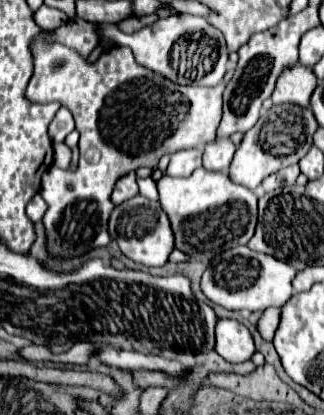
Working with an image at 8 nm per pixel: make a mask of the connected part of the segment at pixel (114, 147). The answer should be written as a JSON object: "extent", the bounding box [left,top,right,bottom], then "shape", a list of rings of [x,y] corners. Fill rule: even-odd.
{"extent":[26,44,224,260],"shape":[[[36,44],[34,60],[36,60],[36,68],[26,88],[26,98],[32,102],[64,104],[72,112],[76,120],[76,130],[80,132],[78,168],[62,170],[52,165],[42,176],[42,188],[40,188],[40,196],[48,204],[48,210],[42,218],[42,224],[46,230],[46,250],[50,256],[58,260],[68,260],[68,258],[84,256],[92,252],[94,248],[102,248],[110,242],[110,236],[106,232],[108,214],[112,212],[110,194],[120,176],[140,166],[152,168],[168,152],[176,152],[182,148],[198,148],[216,140],[216,130],[222,120],[224,84],[218,84],[214,88],[174,84],[172,80],[140,66],[134,60],[130,48],[124,48],[124,46],[110,48],[102,52],[102,56],[94,64],[88,64],[82,56],[78,56],[74,50],[66,46]],[[50,56],[60,56],[62,58],[60,66],[50,66]]]}

